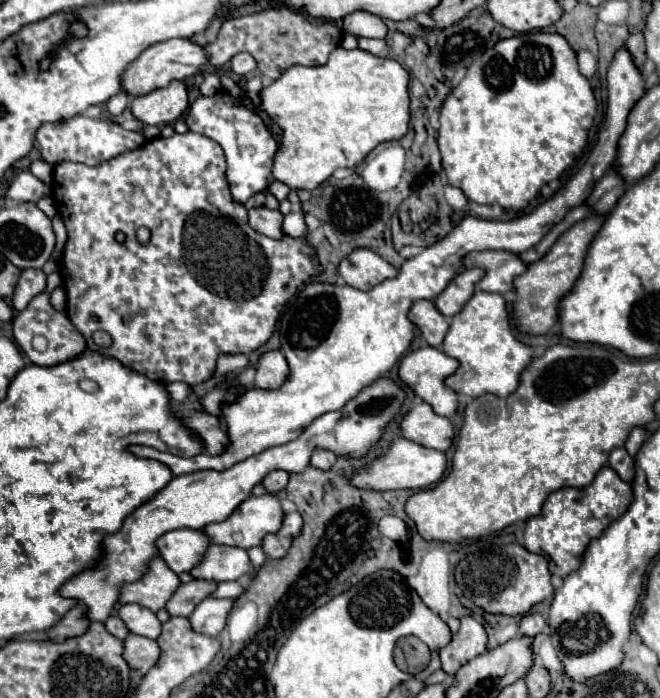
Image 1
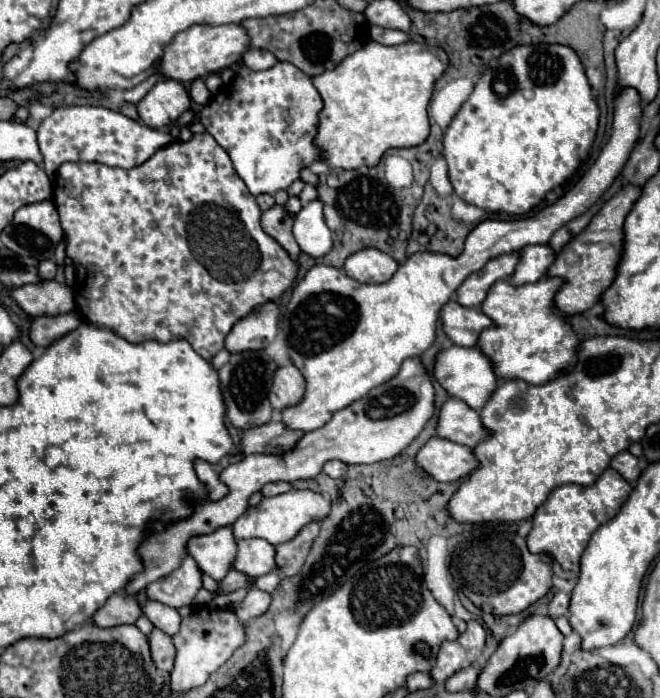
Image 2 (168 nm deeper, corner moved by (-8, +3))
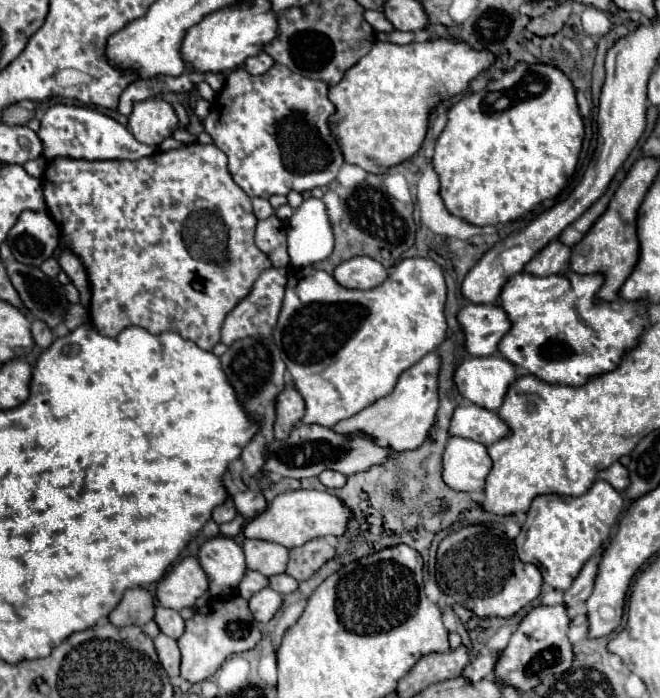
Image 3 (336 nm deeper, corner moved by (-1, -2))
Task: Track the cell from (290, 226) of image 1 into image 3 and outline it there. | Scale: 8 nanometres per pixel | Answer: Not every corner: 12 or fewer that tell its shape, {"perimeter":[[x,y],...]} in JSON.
{"perimeter":[[305,199],[289,221],[289,259],[307,267],[333,251],[321,199]]}

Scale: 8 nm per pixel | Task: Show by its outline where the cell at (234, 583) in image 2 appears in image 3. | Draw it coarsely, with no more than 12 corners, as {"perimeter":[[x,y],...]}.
{"perimeter":[[247,571],[239,583],[241,597],[253,593],[269,585],[269,577],[259,571]]}

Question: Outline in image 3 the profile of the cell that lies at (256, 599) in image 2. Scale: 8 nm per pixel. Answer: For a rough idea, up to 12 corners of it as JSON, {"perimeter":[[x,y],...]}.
{"perimeter":[[269,587],[249,599],[255,619],[267,623],[283,605],[283,595]]}

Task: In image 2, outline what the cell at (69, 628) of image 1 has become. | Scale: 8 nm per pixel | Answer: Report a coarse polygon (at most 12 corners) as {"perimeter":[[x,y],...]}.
{"perimeter":[[116,592],[92,622],[100,628],[134,624],[136,598]]}

